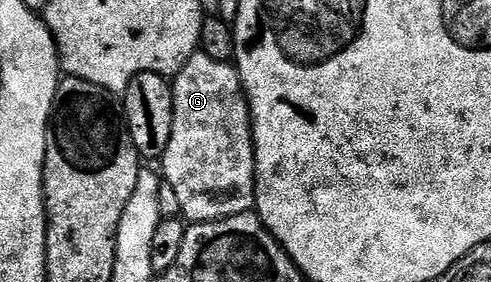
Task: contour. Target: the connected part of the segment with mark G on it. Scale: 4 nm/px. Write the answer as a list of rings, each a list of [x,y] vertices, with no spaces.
[[[197,53],[189,57],[179,74],[174,76],[169,87],[169,101],[173,105],[173,133],[169,133],[169,145],[161,160],[161,175],[166,183],[173,185],[177,193],[177,201],[181,201],[181,215],[188,224],[212,223],[215,219],[224,219],[230,215],[240,215],[251,211],[255,206],[255,142],[251,136],[251,107],[247,103],[247,94],[243,91],[243,82],[239,80],[239,72],[231,63],[213,61],[213,57]]]

